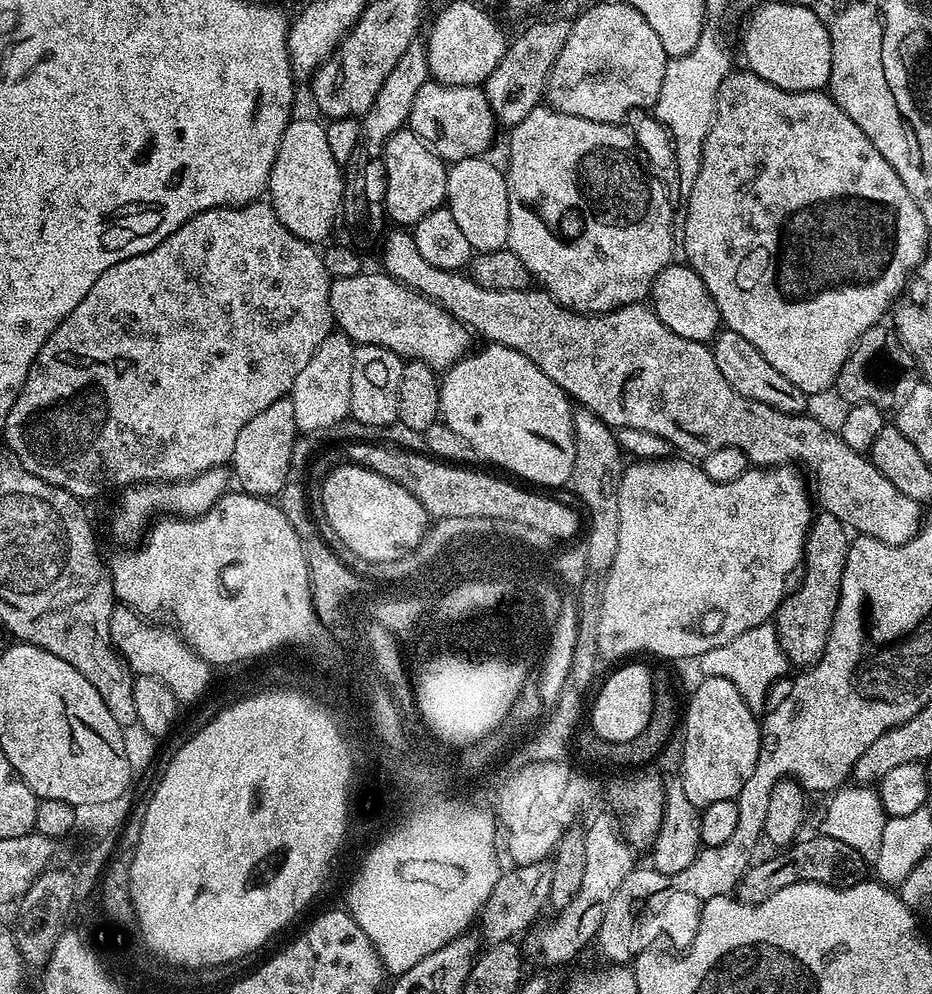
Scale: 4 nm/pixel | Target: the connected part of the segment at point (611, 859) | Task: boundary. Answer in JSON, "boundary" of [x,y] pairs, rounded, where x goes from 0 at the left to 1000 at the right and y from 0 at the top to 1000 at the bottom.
{"boundary":[[[642,822],[635,830],[627,833],[627,839],[629,873],[618,902],[608,911],[600,914],[589,930],[580,929],[565,943],[569,953],[579,954],[579,966],[584,970],[609,970],[630,950],[634,951],[638,947],[650,924],[650,915],[659,903],[659,895],[667,891],[667,883],[672,883],[672,879],[676,879],[680,872],[680,854],[663,836],[662,830],[661,833],[657,830],[655,822]]]}

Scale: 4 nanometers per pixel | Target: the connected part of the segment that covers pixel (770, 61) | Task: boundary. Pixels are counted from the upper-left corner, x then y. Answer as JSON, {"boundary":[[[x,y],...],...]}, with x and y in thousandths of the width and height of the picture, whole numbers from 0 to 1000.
{"boundary":[[[853,2],[820,4],[809,9],[807,17],[798,24],[798,60],[803,63],[799,64],[802,71],[813,74],[813,78],[822,78],[822,82],[826,82],[826,87],[835,87],[835,91],[878,93],[887,90],[891,78],[891,34],[871,8],[856,6]]]}

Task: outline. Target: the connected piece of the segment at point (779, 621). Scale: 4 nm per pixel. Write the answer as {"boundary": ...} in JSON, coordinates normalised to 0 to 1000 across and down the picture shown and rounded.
{"boundary":[[[886,514],[872,518],[871,528],[867,531],[867,540],[863,546],[863,580],[859,581],[854,596],[847,595],[842,599],[830,621],[839,654],[845,659],[847,669],[854,671],[855,668],[855,673],[870,672],[880,665],[886,654],[895,614],[899,614],[903,573],[908,573],[911,546],[911,532],[906,530],[902,523]]]}

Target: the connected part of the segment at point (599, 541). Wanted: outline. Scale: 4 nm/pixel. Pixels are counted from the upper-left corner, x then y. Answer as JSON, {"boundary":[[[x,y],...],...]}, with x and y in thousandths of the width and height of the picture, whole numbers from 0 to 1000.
{"boundary":[[[619,409],[615,413],[614,424],[616,425],[618,452],[612,491],[618,494],[623,507],[621,510],[629,516],[631,537],[626,540],[624,545],[631,548],[631,559],[635,559],[633,576],[648,577],[659,565],[659,557],[663,557],[663,489],[665,476],[670,474],[672,467],[671,464],[665,464],[665,447],[661,444],[662,436],[650,424],[642,421],[639,414]]]}

